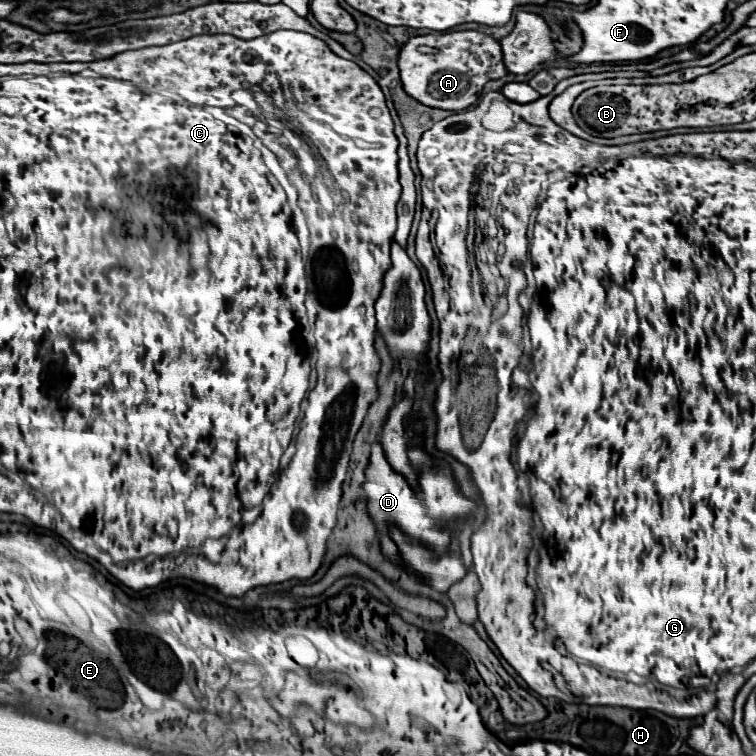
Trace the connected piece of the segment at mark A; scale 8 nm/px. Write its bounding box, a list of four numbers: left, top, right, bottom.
[399,31,507,111]

